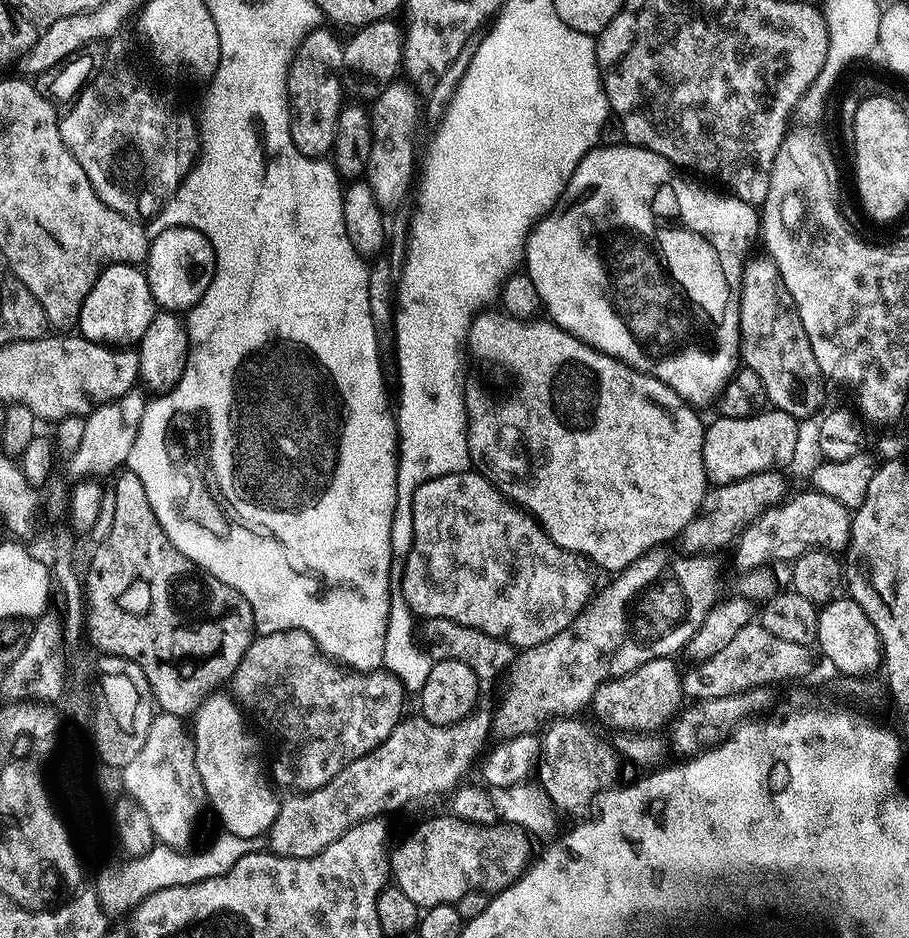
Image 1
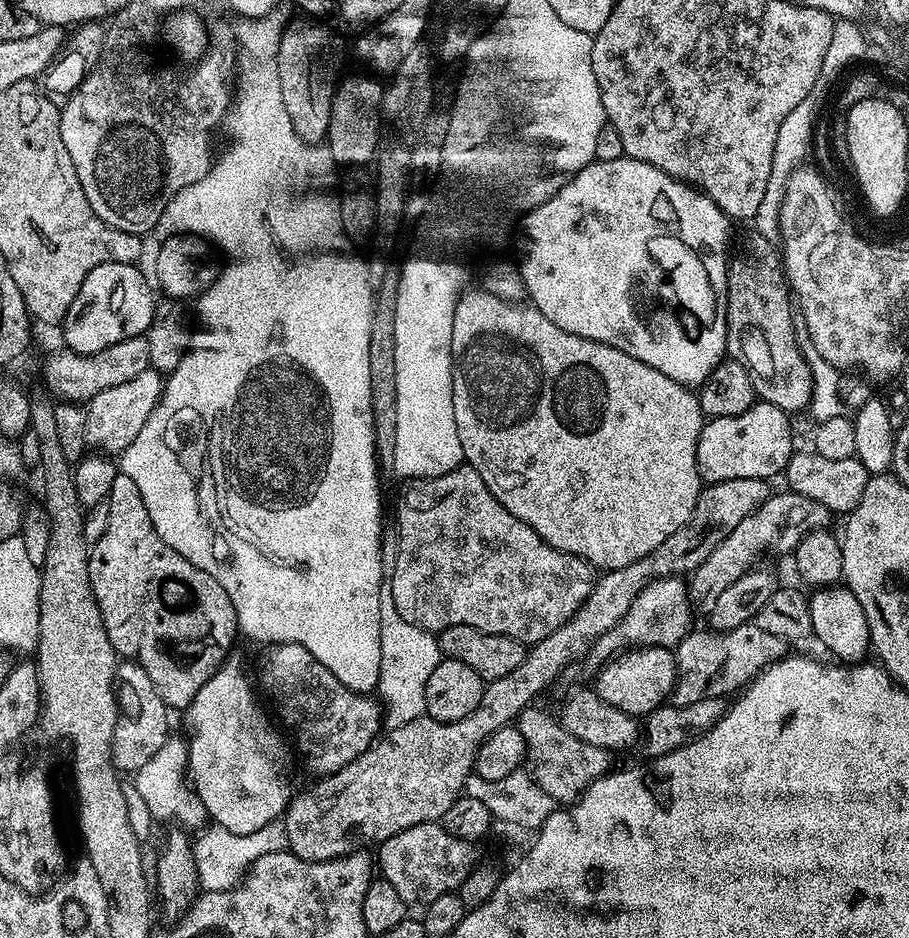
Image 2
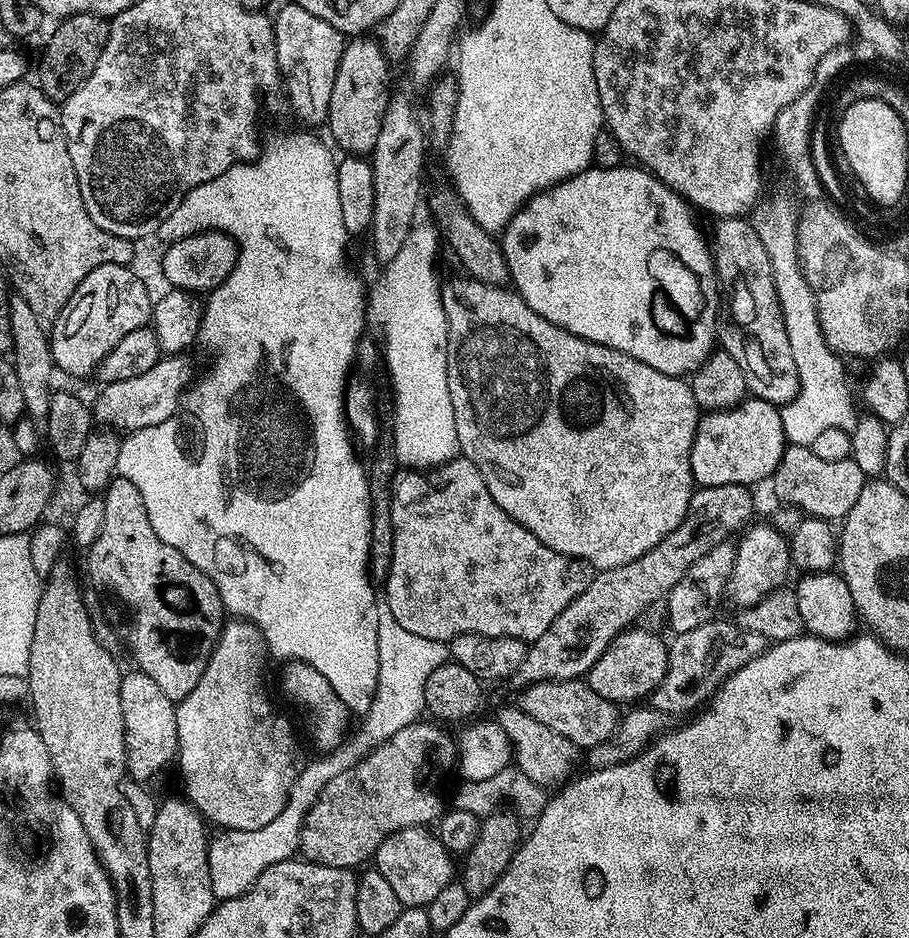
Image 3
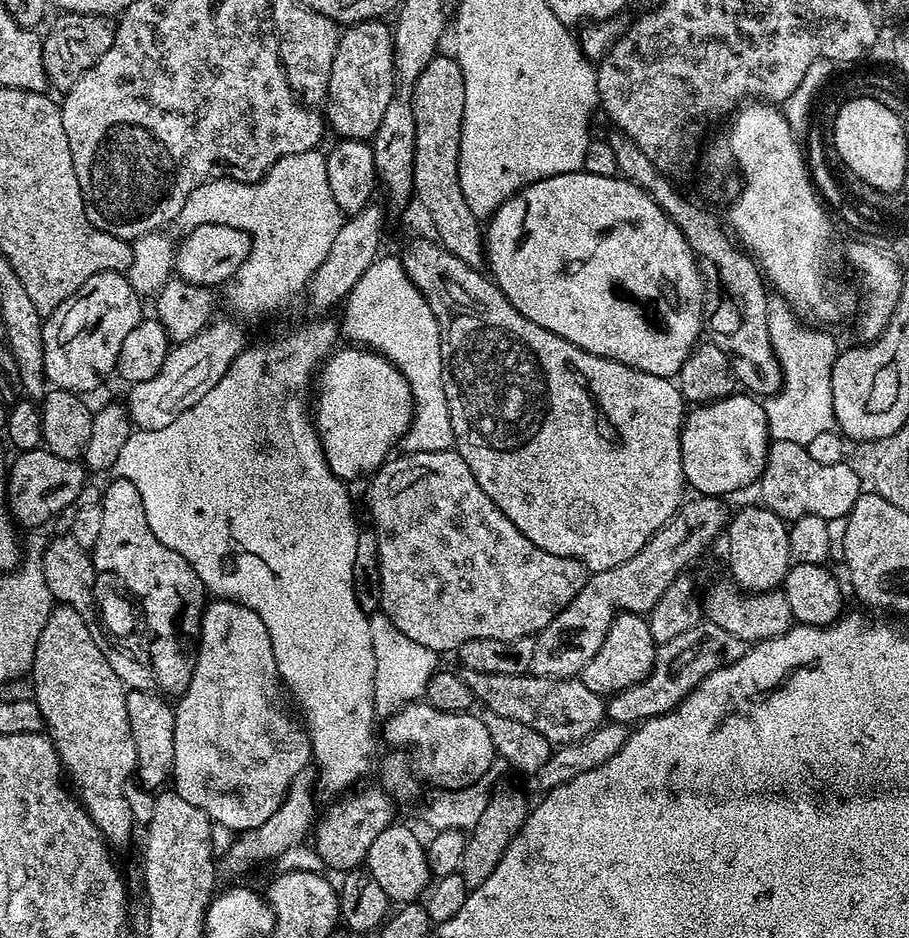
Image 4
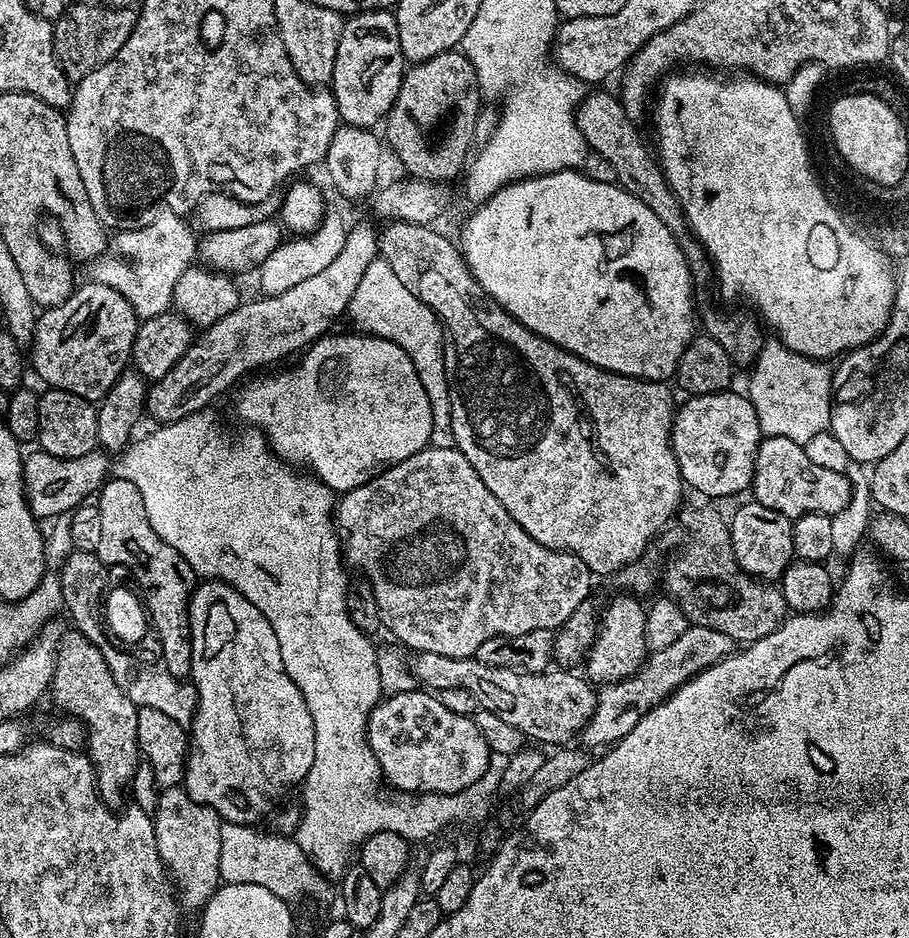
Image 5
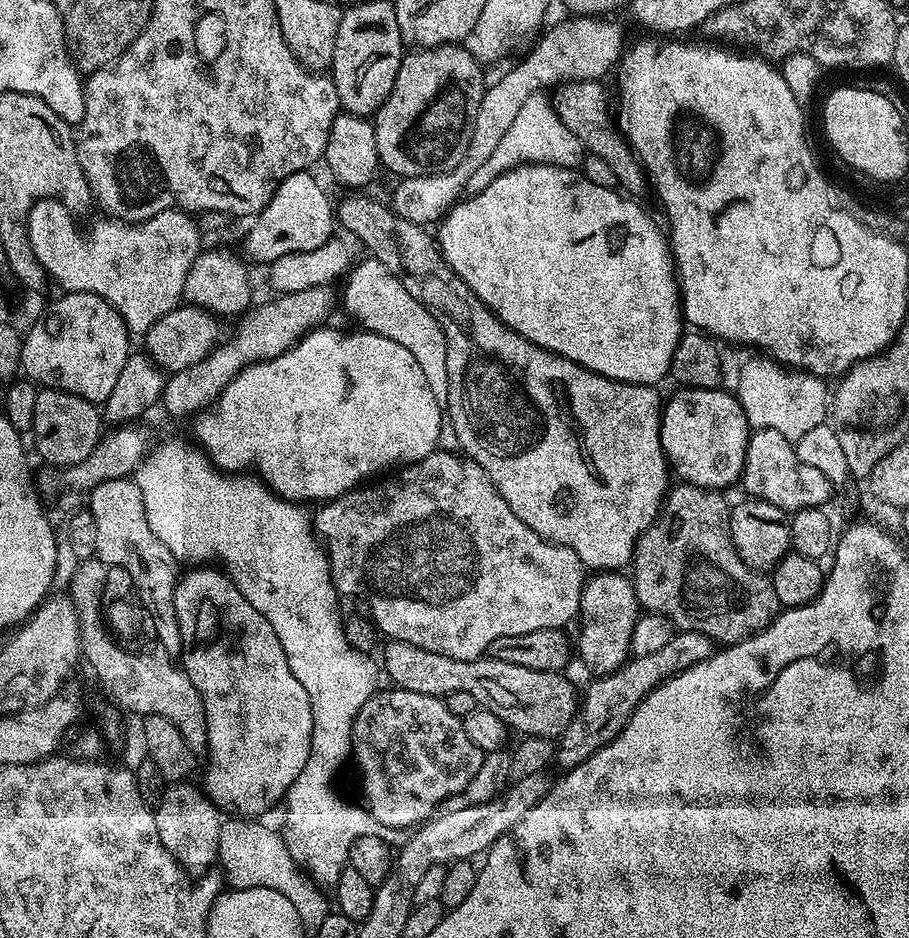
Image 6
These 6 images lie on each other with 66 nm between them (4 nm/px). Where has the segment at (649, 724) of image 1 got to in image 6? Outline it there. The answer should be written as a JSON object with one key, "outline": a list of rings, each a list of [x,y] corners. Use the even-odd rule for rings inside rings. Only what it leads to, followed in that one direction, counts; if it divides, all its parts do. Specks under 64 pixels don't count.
{"outline":[[[623,571],[600,572],[585,579],[578,613],[580,637],[577,640],[575,637],[574,644],[578,656],[584,659],[585,666],[592,674],[609,676],[628,663],[632,651],[630,634],[634,634],[634,622],[638,622],[641,614],[642,609],[632,581]]]}

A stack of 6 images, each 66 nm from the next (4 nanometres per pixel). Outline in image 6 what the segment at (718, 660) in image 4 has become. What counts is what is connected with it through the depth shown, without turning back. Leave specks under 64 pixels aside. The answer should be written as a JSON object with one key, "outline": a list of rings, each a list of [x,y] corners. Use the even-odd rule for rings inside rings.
{"outline":[[[677,631],[654,654],[642,654],[629,659],[618,670],[609,676],[596,676],[588,689],[583,689],[578,700],[578,707],[570,726],[558,738],[556,744],[555,763],[561,764],[561,769],[567,770],[578,766],[602,746],[606,746],[626,726],[626,722],[634,714],[634,710],[641,704],[659,684],[666,683],[671,676],[682,674],[690,670],[690,666],[698,666],[706,658],[710,658],[714,651],[714,642],[706,638],[706,634],[697,632]]]}

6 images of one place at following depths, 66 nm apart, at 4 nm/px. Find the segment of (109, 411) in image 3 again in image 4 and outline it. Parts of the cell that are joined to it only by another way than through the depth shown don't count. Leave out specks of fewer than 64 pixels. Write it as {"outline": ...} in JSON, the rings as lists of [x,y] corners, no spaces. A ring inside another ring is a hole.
{"outline":[[[218,320],[209,323],[194,338],[169,347],[166,362],[154,378],[146,378],[146,382],[138,382],[127,389],[126,407],[137,429],[149,432],[170,426],[178,414],[190,410],[194,402],[202,402],[204,395],[222,382],[228,367],[244,353],[243,330],[232,320]]]}

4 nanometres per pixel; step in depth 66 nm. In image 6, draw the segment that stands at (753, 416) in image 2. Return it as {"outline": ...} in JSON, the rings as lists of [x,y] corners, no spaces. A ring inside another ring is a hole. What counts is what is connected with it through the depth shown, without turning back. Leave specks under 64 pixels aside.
{"outline":[[[681,387],[672,397],[665,399],[660,413],[660,441],[668,467],[673,473],[680,475],[685,484],[693,484],[699,488],[715,488],[725,490],[732,483],[739,481],[744,474],[746,446],[750,429],[746,422],[746,414],[740,401],[731,391],[724,392],[719,388],[685,388]]]}

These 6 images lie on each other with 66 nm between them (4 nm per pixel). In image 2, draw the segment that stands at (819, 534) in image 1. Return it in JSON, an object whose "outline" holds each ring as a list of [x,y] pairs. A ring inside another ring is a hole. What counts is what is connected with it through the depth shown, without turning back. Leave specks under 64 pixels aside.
{"outline":[[[791,490],[783,491],[777,491],[762,502],[749,517],[738,523],[714,550],[711,550],[696,569],[691,571],[690,579],[687,581],[688,599],[699,611],[701,608],[704,614],[711,613],[714,602],[718,602],[718,594],[723,594],[731,584],[738,582],[742,574],[752,571],[757,563],[756,555],[763,548],[769,548],[772,552],[792,554],[795,553],[798,542],[806,538],[806,534],[829,527],[830,513],[826,506],[822,506],[822,502],[814,502],[814,498],[806,498]]]}

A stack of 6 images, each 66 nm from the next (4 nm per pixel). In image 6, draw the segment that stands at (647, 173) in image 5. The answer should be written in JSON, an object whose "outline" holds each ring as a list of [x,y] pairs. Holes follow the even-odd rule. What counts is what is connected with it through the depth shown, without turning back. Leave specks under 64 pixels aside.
{"outline":[[[569,80],[555,89],[556,97],[551,97],[550,103],[562,126],[566,126],[566,130],[570,130],[574,138],[578,138],[585,153],[602,158],[602,162],[608,163],[610,170],[614,170],[617,185],[629,197],[640,198],[644,191],[649,191],[648,176],[614,123],[613,113],[612,116],[608,113],[608,92],[603,86],[599,80]]]}

